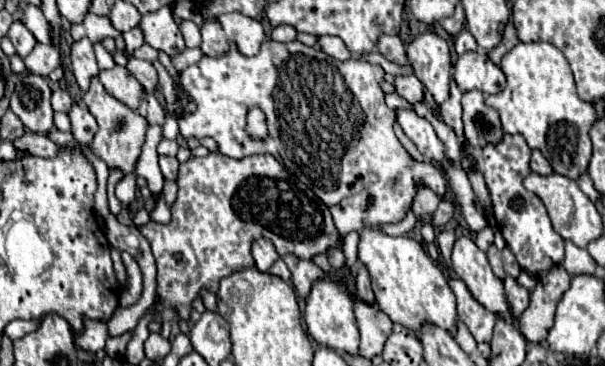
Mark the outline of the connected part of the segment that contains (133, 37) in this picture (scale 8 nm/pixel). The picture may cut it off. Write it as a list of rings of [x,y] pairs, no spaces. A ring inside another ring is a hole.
[[[134,27],[128,33],[124,33],[124,43],[126,43],[126,53],[128,55],[132,55],[134,49],[138,49],[140,45],[144,45],[144,37],[142,37],[140,27]]]

